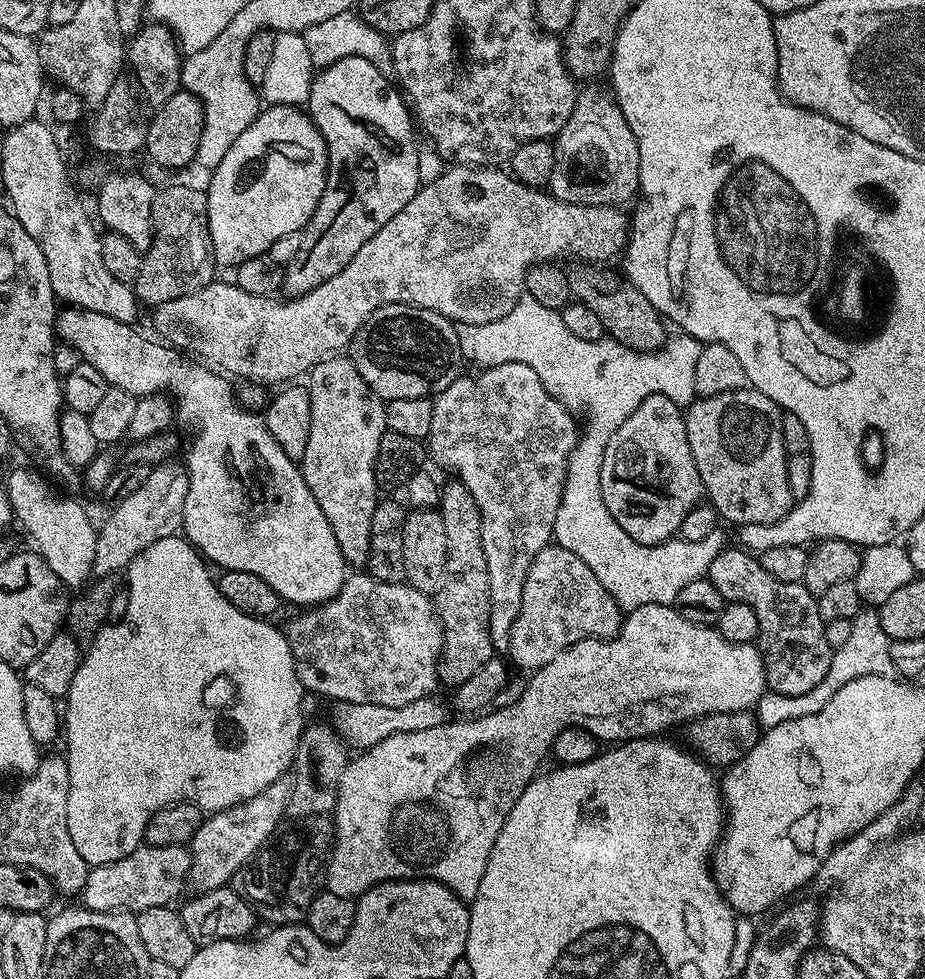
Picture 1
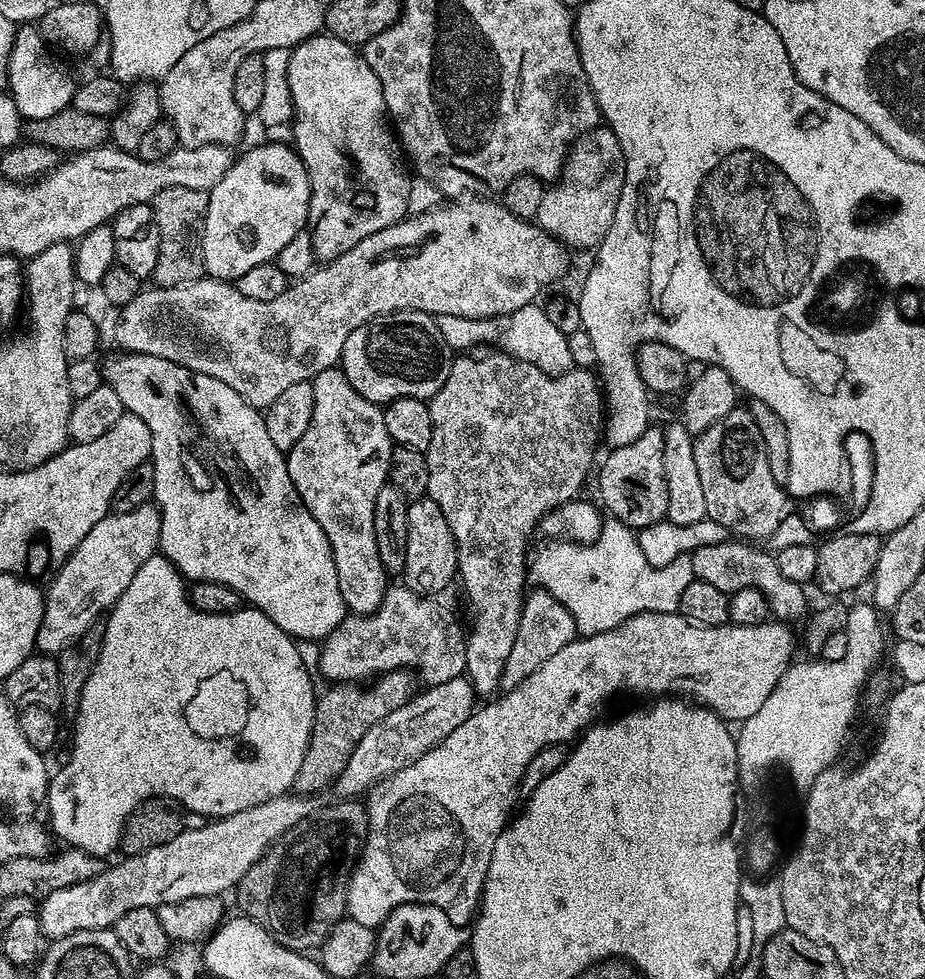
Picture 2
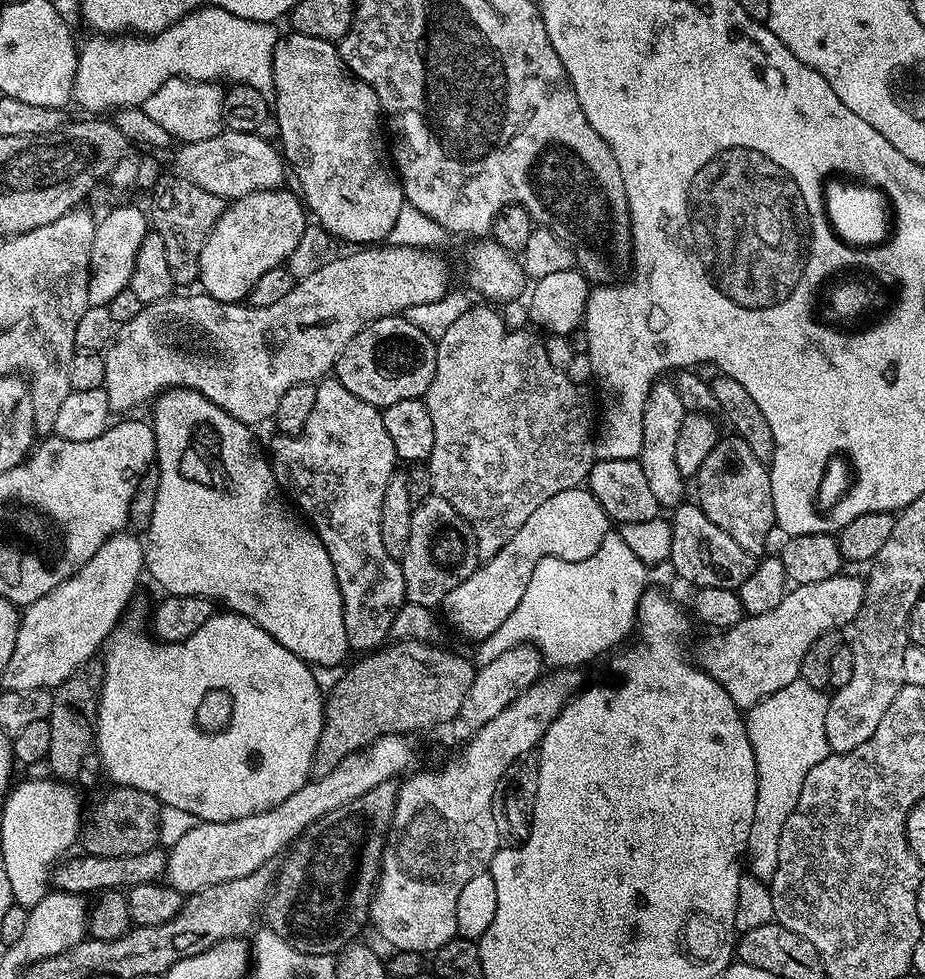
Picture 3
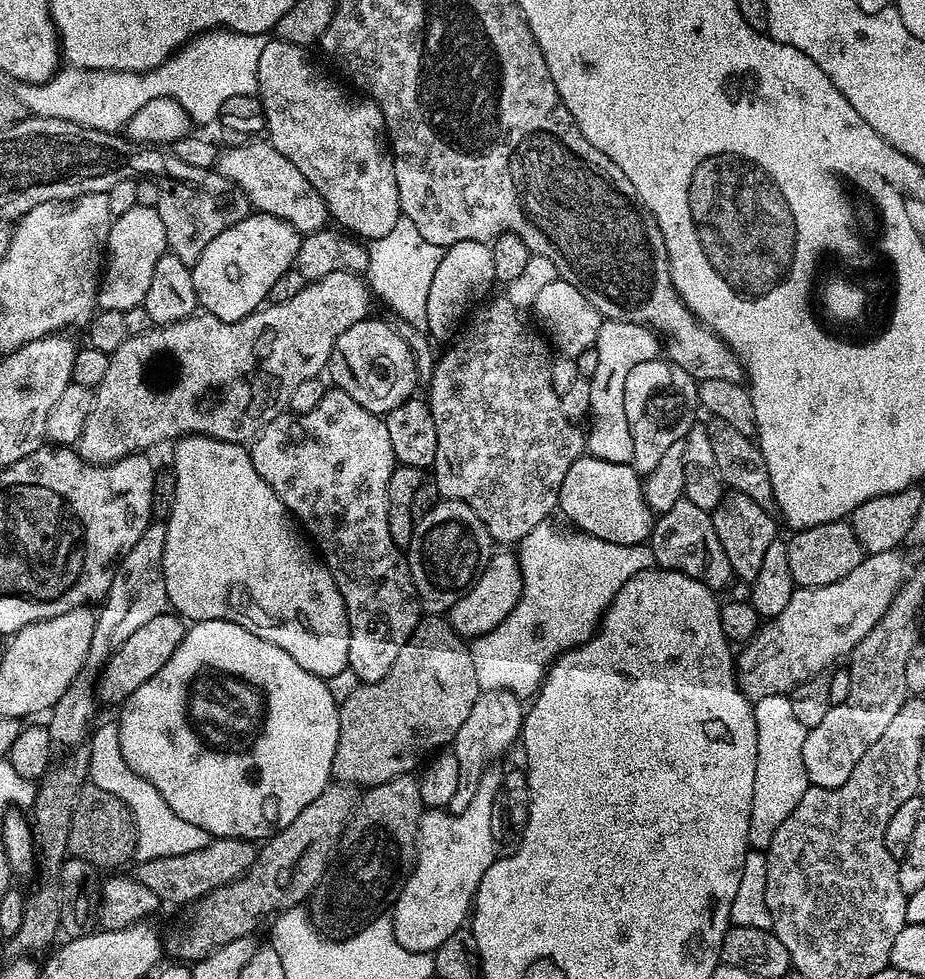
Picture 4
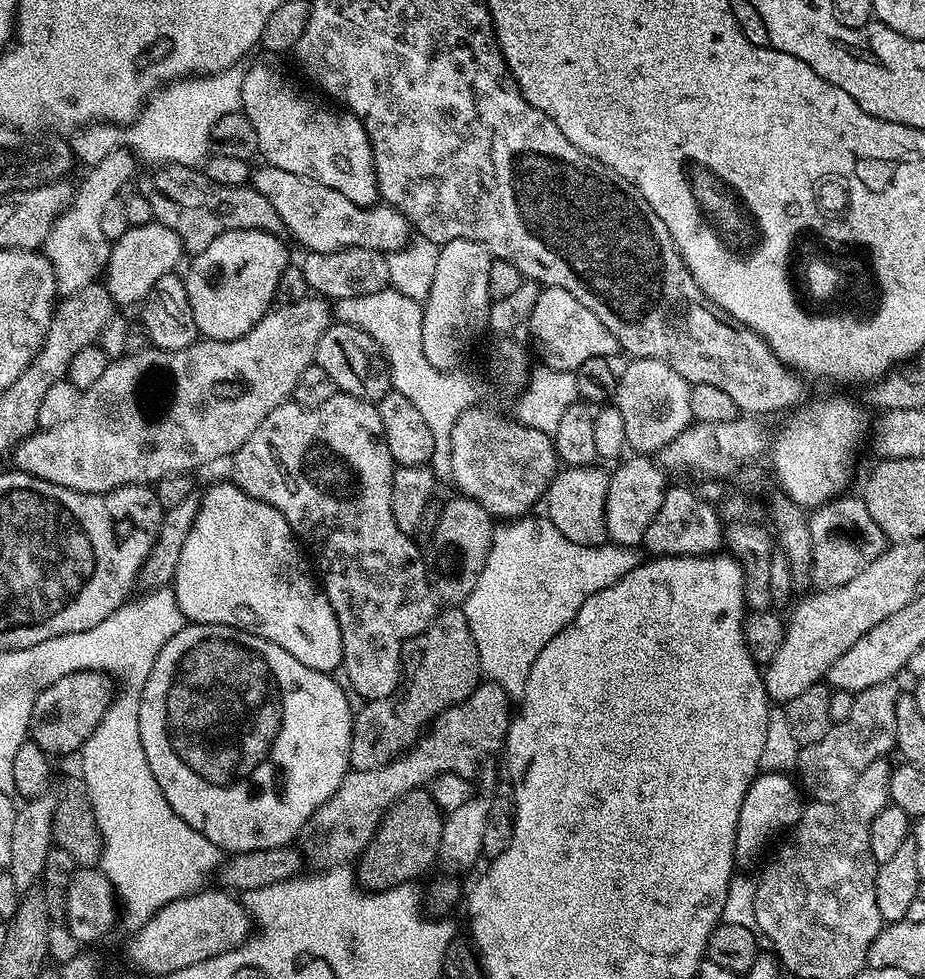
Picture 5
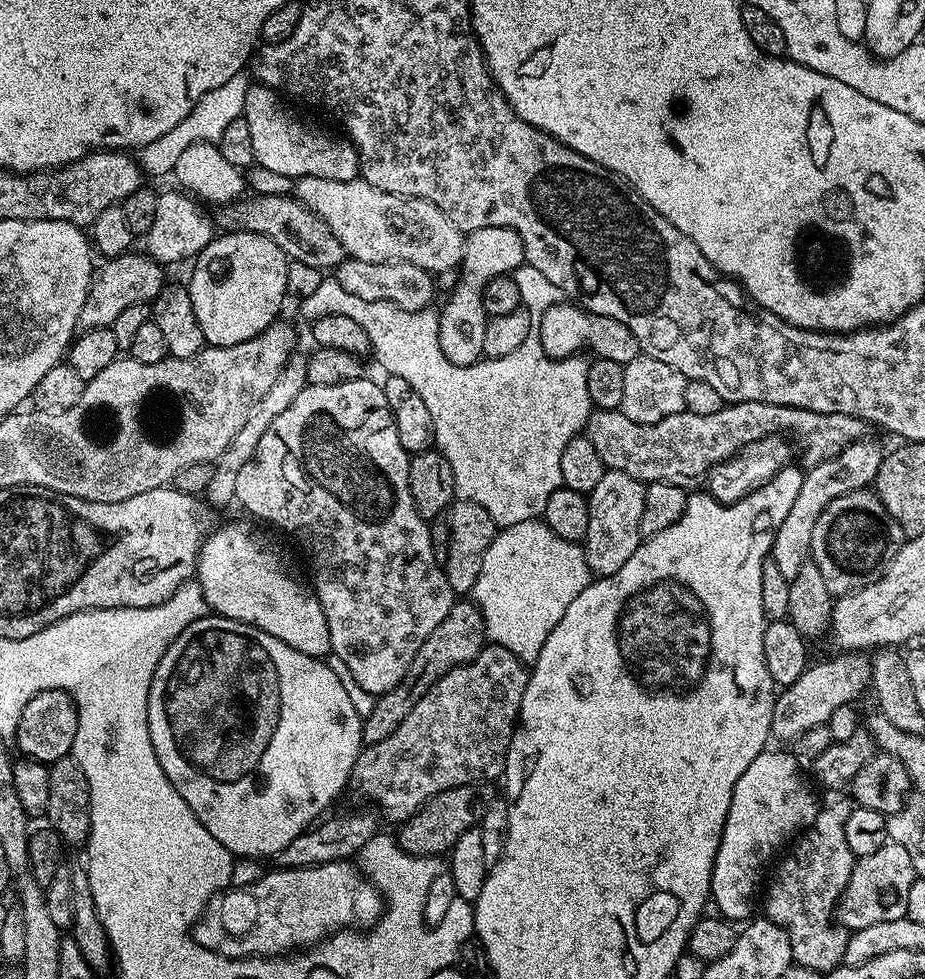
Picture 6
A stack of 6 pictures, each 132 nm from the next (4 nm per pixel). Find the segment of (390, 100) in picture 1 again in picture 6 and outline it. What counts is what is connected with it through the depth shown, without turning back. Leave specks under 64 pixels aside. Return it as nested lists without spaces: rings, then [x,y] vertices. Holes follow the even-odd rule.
[[[256,82],[244,92],[244,115],[246,126],[250,126],[250,139],[254,142],[255,163],[267,170],[293,178],[317,176],[335,180],[354,180],[360,176],[360,155],[352,141],[327,136],[299,120],[287,108],[285,97],[274,88]]]

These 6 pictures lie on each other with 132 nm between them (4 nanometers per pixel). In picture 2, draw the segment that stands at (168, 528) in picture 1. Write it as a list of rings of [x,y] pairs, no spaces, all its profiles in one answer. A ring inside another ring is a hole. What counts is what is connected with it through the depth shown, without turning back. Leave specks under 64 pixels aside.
[[[155,503],[143,504],[129,512],[109,511],[55,569],[56,577],[46,588],[44,618],[36,648],[44,654],[60,653],[112,609],[118,598],[122,598],[126,586],[134,582],[134,574],[142,570],[142,562],[157,555],[161,530],[160,510]]]

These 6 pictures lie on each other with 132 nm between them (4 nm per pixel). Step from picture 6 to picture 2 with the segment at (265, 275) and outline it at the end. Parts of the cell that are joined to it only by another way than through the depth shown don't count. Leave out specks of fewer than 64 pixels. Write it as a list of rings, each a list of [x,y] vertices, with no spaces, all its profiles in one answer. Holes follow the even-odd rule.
[[[260,144],[241,156],[239,153],[233,159],[230,170],[222,174],[222,182],[215,184],[208,192],[202,250],[204,270],[211,279],[234,282],[253,266],[273,263],[278,250],[282,250],[282,246],[286,246],[294,234],[305,231],[312,183],[308,177],[308,168],[296,153],[295,147],[285,144]]]

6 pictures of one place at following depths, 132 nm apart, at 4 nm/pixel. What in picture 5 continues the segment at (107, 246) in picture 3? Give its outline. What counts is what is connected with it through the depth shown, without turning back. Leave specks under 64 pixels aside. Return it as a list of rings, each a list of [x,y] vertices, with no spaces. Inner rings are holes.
[[[153,222],[137,228],[128,227],[126,234],[122,234],[122,238],[112,244],[112,252],[108,255],[106,287],[112,296],[113,305],[139,305],[147,300],[158,278],[177,271],[176,263],[179,262],[180,256],[182,257],[182,245],[178,234],[174,234],[174,230],[164,224]]]

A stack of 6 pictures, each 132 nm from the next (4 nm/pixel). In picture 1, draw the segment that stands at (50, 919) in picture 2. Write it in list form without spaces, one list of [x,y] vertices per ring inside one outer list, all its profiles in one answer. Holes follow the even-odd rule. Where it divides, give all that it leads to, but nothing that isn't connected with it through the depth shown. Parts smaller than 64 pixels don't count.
[[[144,844],[134,849],[126,858],[118,858],[118,862],[106,862],[105,864],[95,865],[89,871],[86,878],[86,886],[82,893],[83,907],[99,912],[131,912],[133,914],[146,910],[147,908],[163,908],[171,905],[172,900],[181,899],[180,891],[184,884],[189,883],[188,871],[192,857],[189,849],[183,844],[178,846],[150,846]]]

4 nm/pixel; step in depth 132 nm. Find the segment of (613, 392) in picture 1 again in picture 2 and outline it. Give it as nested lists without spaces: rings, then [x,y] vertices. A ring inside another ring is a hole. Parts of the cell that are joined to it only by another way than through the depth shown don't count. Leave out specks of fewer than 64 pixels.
[[[533,302],[522,306],[522,310],[514,310],[509,316],[491,316],[476,318],[469,326],[462,326],[458,332],[457,347],[468,350],[471,344],[481,340],[484,344],[497,344],[501,353],[518,358],[522,362],[530,362],[538,366],[538,370],[559,374],[567,372],[570,367],[568,355],[568,337],[559,332],[547,318],[543,307]]]

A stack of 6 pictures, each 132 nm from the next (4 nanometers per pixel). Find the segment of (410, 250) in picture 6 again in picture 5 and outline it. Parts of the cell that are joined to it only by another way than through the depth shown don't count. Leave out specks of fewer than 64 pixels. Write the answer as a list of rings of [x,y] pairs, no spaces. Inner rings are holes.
[[[264,164],[251,173],[250,184],[258,190],[258,194],[262,194],[262,198],[266,198],[266,202],[270,202],[273,213],[277,217],[280,215],[281,222],[292,231],[293,238],[298,243],[305,244],[308,252],[337,252],[343,248],[365,248],[391,254],[404,247],[410,239],[408,219],[402,215],[399,208],[387,206],[363,208],[350,202],[346,194],[338,194],[338,190],[330,190],[330,186],[322,186],[317,180],[311,180],[308,176],[290,174],[290,170],[276,168],[273,164]]]

